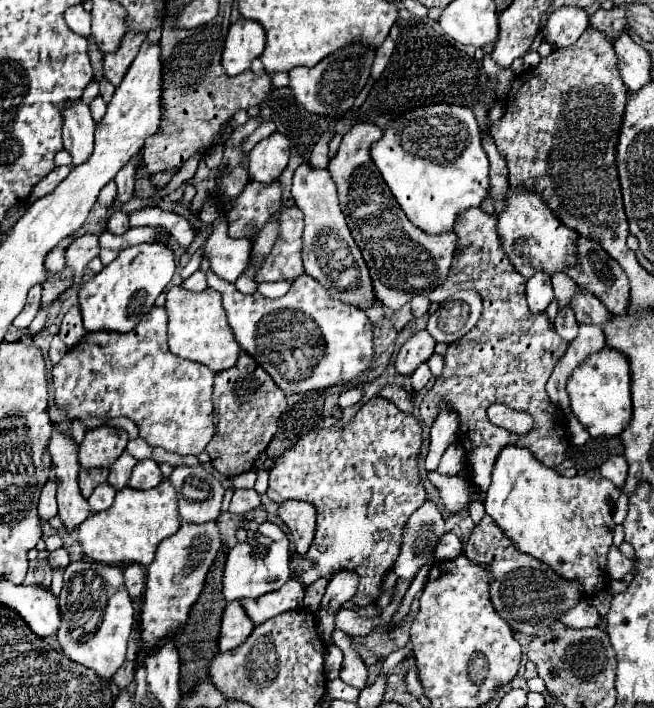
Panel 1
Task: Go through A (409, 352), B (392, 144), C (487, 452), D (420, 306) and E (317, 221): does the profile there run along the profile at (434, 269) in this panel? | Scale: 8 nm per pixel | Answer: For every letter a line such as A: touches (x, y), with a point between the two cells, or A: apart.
A: apart
B: touches (393, 194)
C: touches (450, 265)
D: touches (416, 295)
E: touches (352, 235)

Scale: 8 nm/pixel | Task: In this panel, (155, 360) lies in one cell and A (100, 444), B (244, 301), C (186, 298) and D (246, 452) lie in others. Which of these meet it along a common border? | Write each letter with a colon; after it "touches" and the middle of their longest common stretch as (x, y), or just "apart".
A: touches (95, 428)
B: apart
C: touches (178, 355)
D: touches (212, 412)

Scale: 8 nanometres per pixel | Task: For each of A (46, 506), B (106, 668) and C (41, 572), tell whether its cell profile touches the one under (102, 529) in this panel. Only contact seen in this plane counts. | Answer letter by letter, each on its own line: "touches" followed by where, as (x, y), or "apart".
A: apart
B: touches (102, 563)
C: apart

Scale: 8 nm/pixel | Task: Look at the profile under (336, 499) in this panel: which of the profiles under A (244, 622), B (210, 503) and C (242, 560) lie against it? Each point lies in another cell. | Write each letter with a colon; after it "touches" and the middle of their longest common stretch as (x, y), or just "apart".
A: apart
B: apart
C: touches (289, 565)

